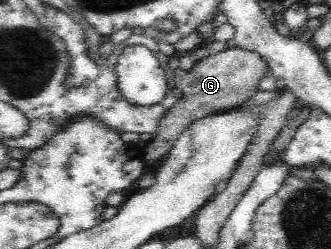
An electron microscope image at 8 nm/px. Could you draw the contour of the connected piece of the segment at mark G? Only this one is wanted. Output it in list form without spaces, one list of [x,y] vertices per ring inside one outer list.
[[[239,48],[226,49],[216,55],[210,55],[210,57],[198,61],[191,71],[178,72],[173,83],[180,99],[161,118],[158,133],[145,147],[145,162],[154,163],[160,157],[167,155],[168,149],[172,149],[178,136],[189,129],[195,120],[210,116],[215,112],[233,111],[234,108],[241,108],[259,91],[258,83],[268,72],[269,66],[260,54],[255,53],[254,50]]]

